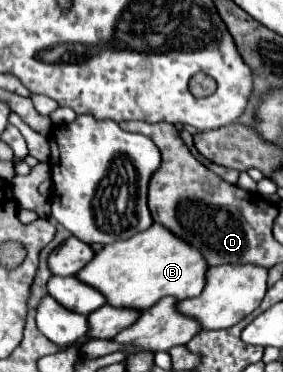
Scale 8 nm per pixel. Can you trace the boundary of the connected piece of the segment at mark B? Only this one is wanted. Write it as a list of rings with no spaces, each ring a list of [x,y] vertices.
[[[152,224],[148,230],[138,232],[128,240],[106,244],[76,274],[78,280],[98,288],[106,296],[108,306],[138,312],[150,308],[164,296],[172,296],[176,300],[196,298],[204,288],[204,276],[206,262],[202,254],[160,224]]]

